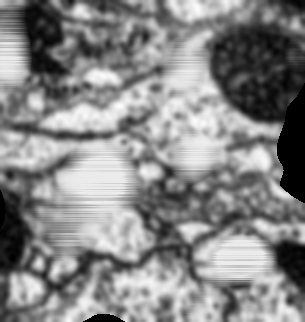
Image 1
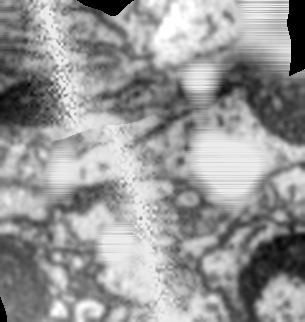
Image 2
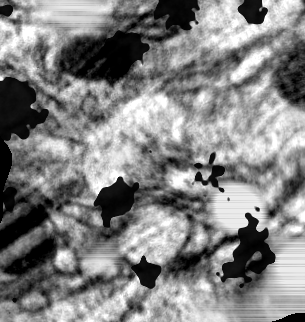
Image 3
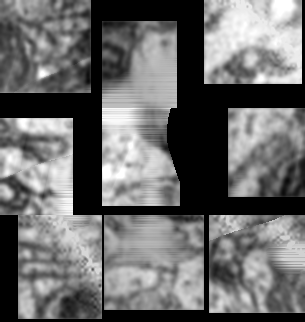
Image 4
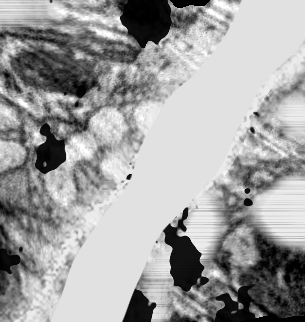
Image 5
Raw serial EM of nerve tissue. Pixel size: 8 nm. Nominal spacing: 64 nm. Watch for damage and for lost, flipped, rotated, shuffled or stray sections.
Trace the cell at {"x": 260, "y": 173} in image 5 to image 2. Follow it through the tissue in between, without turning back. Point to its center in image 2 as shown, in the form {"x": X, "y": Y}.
{"x": 186, "y": 199}

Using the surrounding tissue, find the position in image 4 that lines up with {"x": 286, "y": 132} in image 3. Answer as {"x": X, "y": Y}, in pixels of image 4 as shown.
{"x": 136, "y": 166}

